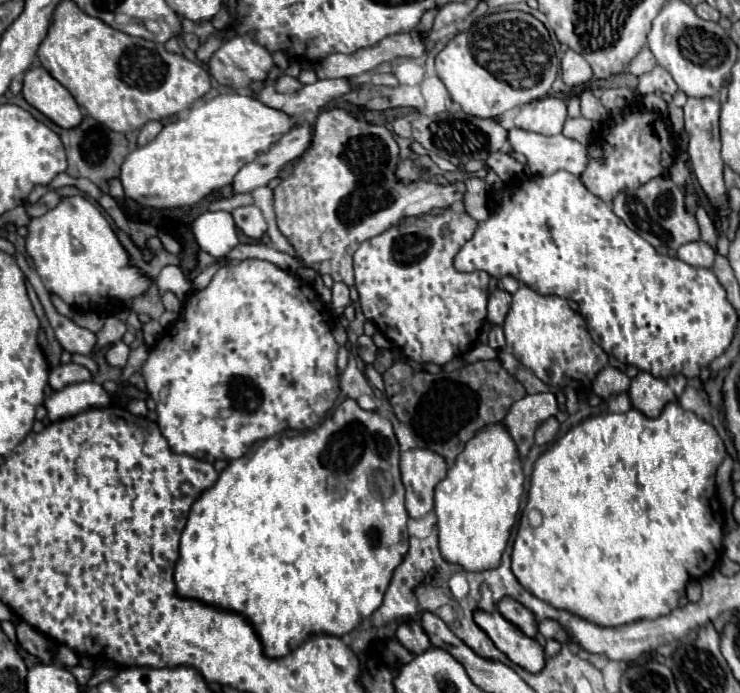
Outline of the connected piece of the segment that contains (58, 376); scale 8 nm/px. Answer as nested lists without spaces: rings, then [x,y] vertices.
[[[68,363],[68,365],[58,365],[50,371],[50,387],[54,391],[70,385],[70,383],[80,383],[84,379],[92,379],[90,371],[82,365],[76,363]]]

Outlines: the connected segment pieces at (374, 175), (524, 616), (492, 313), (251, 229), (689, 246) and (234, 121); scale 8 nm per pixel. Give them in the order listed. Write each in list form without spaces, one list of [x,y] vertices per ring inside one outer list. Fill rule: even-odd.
[[[340,107],[324,109],[318,115],[308,151],[302,157],[298,157],[292,175],[274,189],[274,211],[278,229],[290,241],[296,255],[310,269],[314,269],[320,275],[328,273],[334,281],[342,281],[348,287],[352,287],[352,255],[356,253],[360,243],[384,233],[386,229],[398,225],[406,217],[420,217],[436,207],[446,209],[452,207],[456,201],[464,201],[464,183],[438,185],[424,179],[402,183],[396,177],[396,167],[400,165],[400,161],[400,147],[394,139],[394,133],[388,131],[384,125],[358,121]]]
[[[504,597],[504,599],[500,599],[496,605],[498,605],[498,611],[500,611],[510,623],[514,623],[524,635],[536,637],[536,633],[538,633],[538,623],[536,623],[536,617],[534,617],[532,611],[528,611],[522,603],[514,601],[512,597]]]
[[[496,289],[488,301],[488,321],[502,325],[506,313],[510,309],[510,301],[512,301],[512,295],[508,291]]]
[[[254,205],[234,209],[232,217],[234,217],[236,225],[244,231],[244,235],[248,235],[250,239],[260,239],[266,233],[266,221],[264,221],[260,209]]]
[[[702,239],[698,241],[692,241],[692,243],[686,243],[678,249],[678,257],[682,261],[686,261],[688,265],[694,265],[694,267],[706,267],[710,269],[714,265],[714,259],[716,259],[716,251]]]
[[[238,93],[218,95],[204,103],[198,99],[190,109],[160,119],[160,123],[162,131],[148,145],[138,143],[140,129],[130,131],[134,149],[120,171],[126,197],[156,209],[194,205],[208,193],[232,185],[236,173],[246,163],[254,161],[260,153],[268,153],[272,143],[278,143],[282,135],[296,127],[296,119],[288,113],[264,105],[254,95]]]

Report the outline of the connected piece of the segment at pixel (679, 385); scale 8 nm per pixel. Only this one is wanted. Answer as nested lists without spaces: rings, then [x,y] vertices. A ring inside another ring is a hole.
[[[638,373],[628,389],[632,407],[642,411],[646,417],[658,417],[668,403],[680,399],[686,387],[686,377],[674,375],[656,379],[650,373]]]

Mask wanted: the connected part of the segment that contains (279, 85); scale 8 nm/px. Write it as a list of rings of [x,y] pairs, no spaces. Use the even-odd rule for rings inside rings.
[[[280,75],[280,77],[276,79],[276,91],[278,91],[278,93],[294,93],[294,91],[298,91],[298,89],[302,89],[302,83],[300,83],[298,79],[294,79],[294,77]]]

